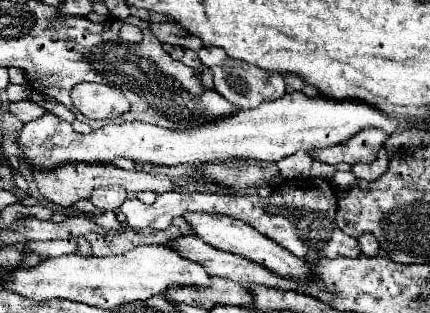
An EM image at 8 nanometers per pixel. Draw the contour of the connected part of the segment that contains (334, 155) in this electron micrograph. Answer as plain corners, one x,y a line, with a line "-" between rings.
362,129
362,133
356,133
354,137
350,137
350,141
344,141
342,145
334,145
330,149
314,149
310,157
328,165
372,163
384,141
386,133
382,133
382,129

